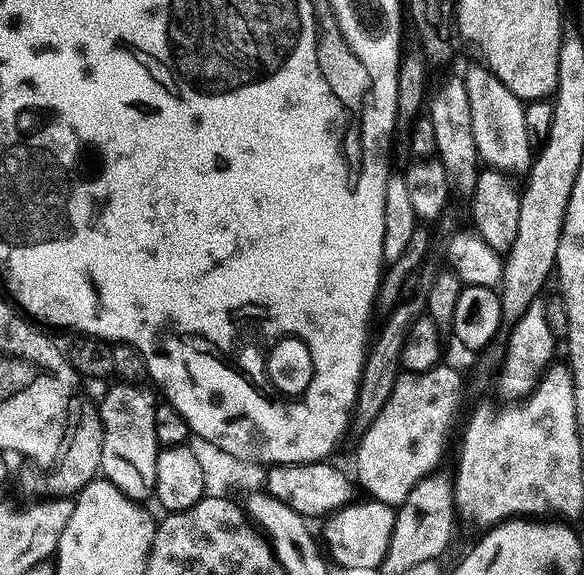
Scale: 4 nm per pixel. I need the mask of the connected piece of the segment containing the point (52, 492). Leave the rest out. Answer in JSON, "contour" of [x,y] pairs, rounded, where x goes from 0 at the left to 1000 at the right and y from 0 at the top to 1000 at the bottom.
{"contour":[[[156,710],[146,715],[128,748],[123,746],[116,769],[98,805],[98,812],[87,819],[75,821],[55,803],[38,805],[34,817],[31,812],[27,835],[34,856],[51,871],[68,871],[72,868],[127,868],[151,845],[164,837],[173,817],[175,781],[178,777],[178,741],[171,729],[168,711]]]}

